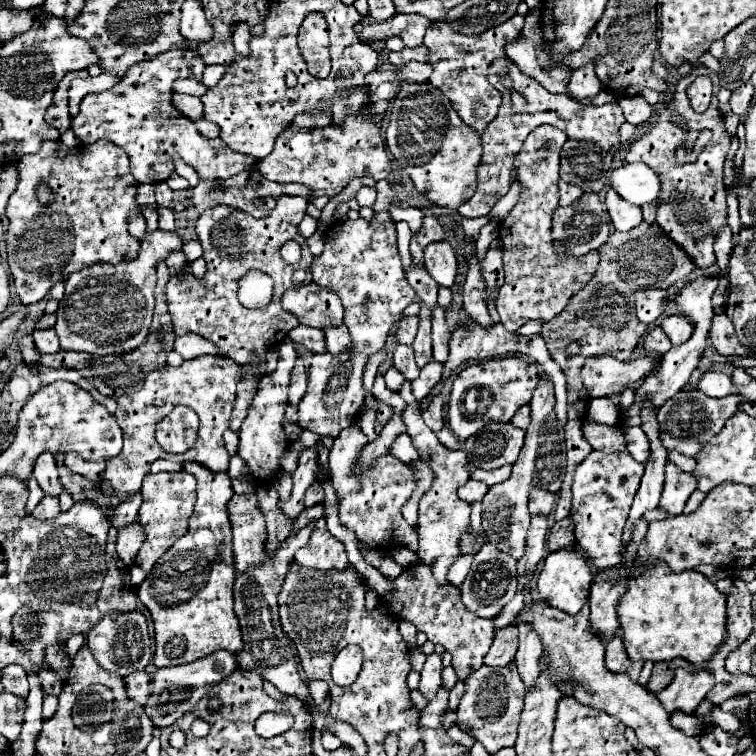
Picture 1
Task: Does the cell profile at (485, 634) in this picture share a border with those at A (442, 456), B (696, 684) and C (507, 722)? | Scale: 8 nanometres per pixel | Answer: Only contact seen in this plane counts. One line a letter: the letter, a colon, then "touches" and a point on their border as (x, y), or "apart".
A: touches (433, 575)
B: apart
C: touches (473, 671)

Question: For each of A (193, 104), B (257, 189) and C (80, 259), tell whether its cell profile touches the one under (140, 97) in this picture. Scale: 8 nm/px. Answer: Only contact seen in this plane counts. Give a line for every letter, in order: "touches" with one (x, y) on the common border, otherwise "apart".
A: touches (180, 110)
B: touches (230, 176)
C: touches (121, 148)

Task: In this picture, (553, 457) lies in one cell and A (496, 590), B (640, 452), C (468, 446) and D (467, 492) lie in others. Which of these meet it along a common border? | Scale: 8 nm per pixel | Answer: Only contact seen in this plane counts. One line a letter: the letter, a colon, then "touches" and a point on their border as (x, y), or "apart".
A: touches (502, 550)
B: apart
C: touches (521, 448)
D: touches (485, 494)

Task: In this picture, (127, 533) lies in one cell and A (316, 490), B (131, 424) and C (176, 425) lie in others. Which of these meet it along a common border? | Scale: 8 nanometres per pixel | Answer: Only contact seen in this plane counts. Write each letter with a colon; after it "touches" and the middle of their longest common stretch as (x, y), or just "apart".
A: apart
B: apart
C: apart

